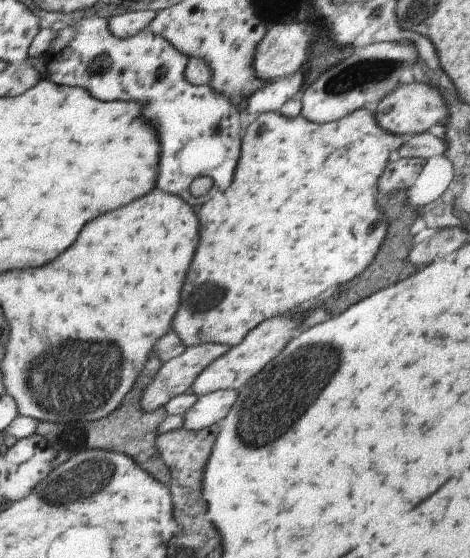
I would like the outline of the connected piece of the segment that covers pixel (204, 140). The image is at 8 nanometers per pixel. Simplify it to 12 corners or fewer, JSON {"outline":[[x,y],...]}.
{"outline":[[107,18],[59,30],[54,84],[144,104],[158,190],[230,186],[243,105],[184,76],[189,56]]}

